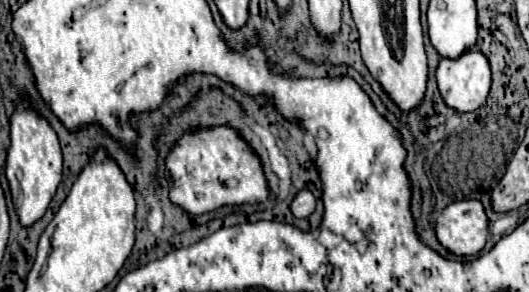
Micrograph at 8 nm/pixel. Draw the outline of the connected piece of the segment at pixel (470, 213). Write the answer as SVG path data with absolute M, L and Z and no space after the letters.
M459 200L449 204L437 218L437 238L457 256L477 254L487 242L487 224L487 214L479 200Z

